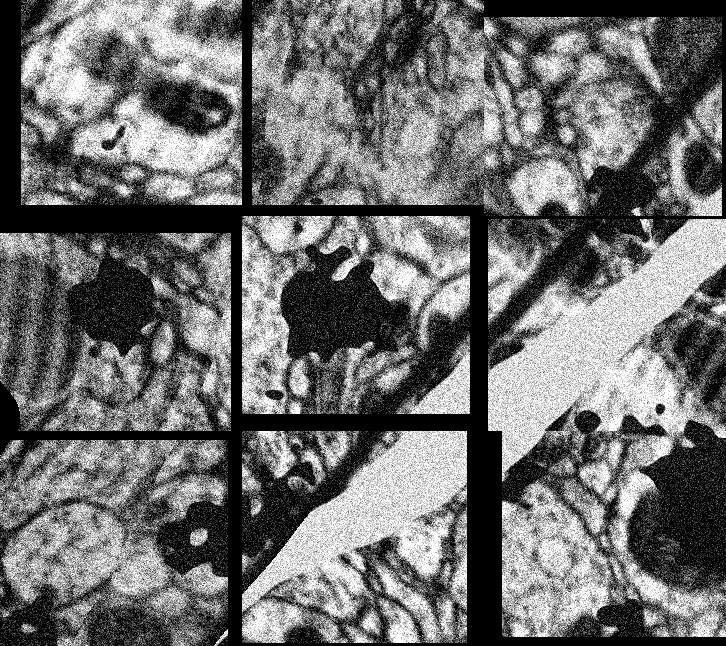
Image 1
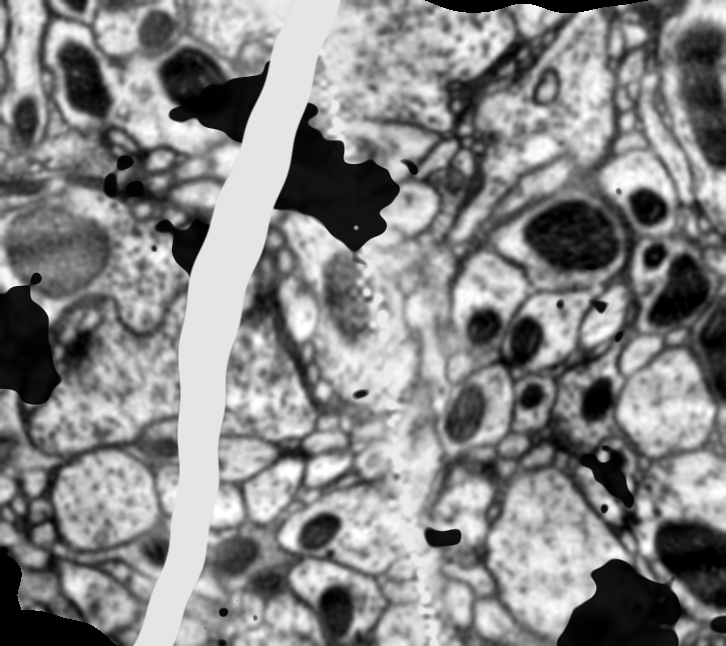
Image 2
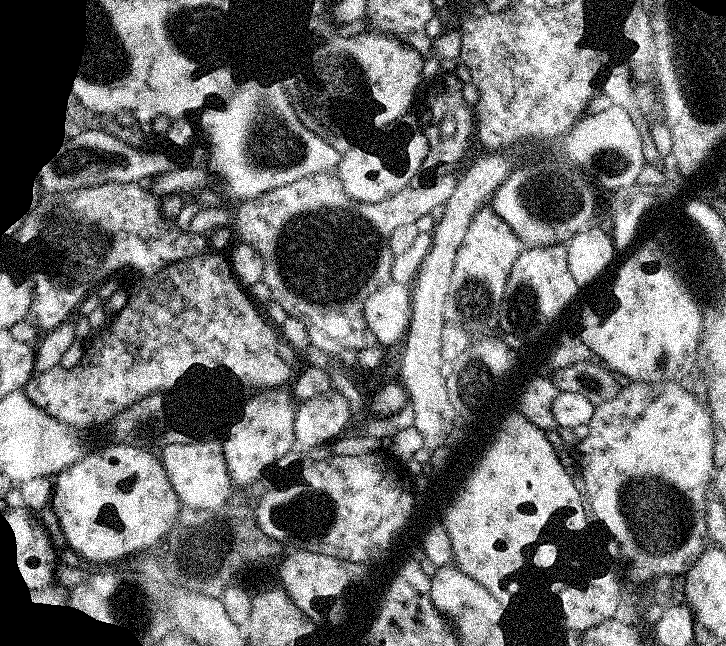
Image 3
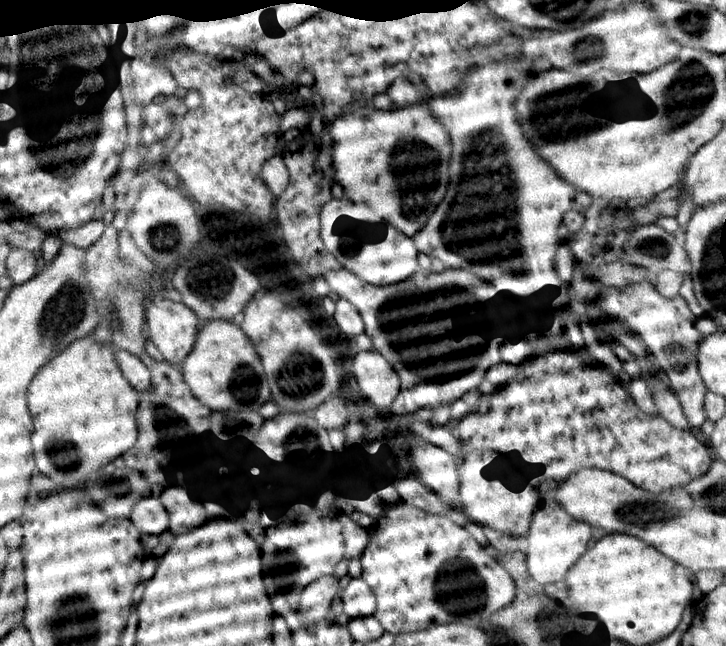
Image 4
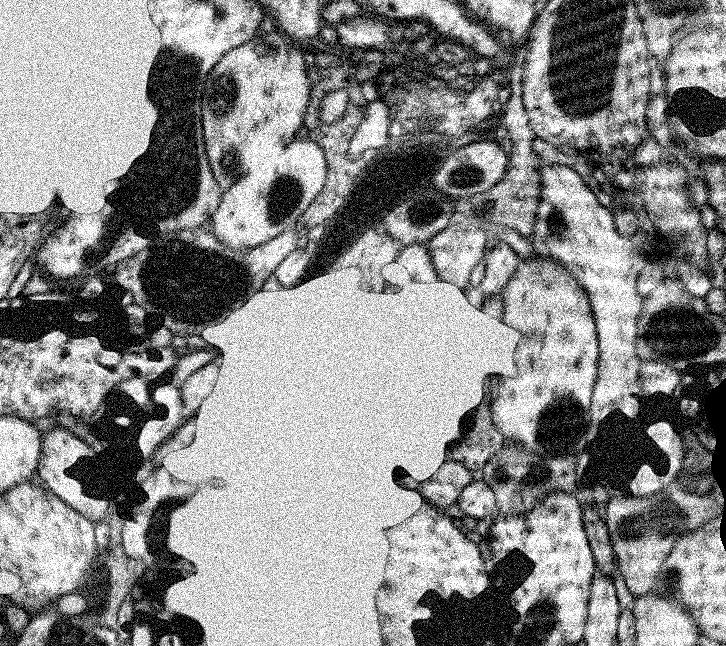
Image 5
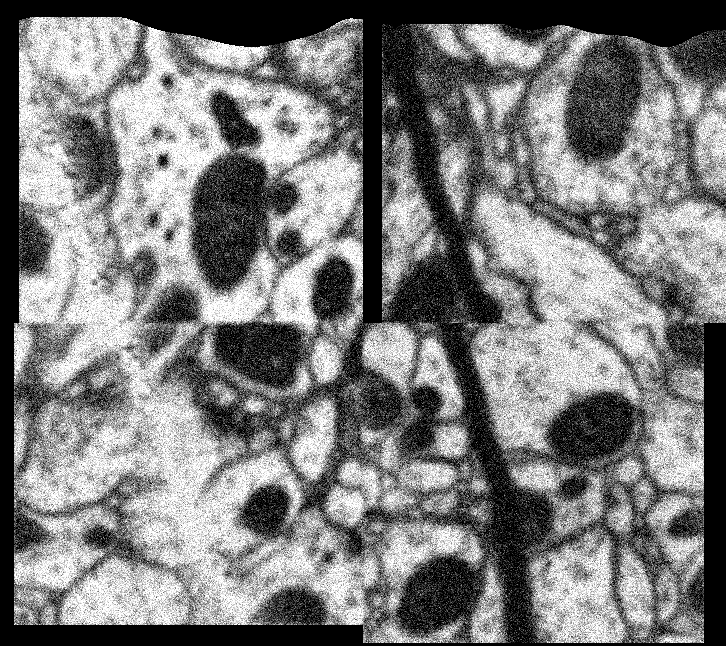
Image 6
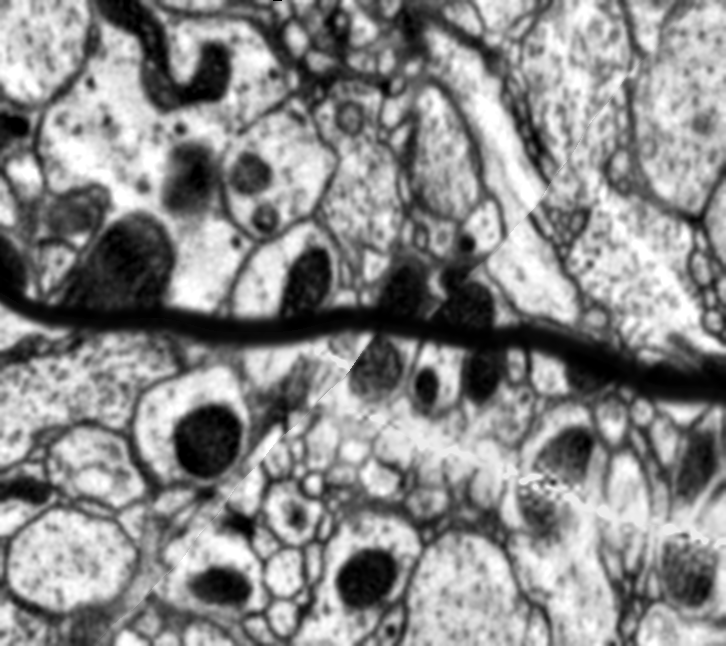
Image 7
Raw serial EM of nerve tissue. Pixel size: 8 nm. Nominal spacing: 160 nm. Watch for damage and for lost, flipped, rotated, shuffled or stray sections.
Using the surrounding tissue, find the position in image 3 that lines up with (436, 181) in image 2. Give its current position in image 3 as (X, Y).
(423, 121)

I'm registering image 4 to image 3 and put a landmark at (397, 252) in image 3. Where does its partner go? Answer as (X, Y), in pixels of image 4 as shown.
(359, 326)

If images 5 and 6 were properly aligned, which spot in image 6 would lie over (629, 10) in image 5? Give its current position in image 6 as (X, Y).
(653, 79)

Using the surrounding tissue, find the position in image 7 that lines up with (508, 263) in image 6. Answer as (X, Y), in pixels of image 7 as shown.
(503, 254)

